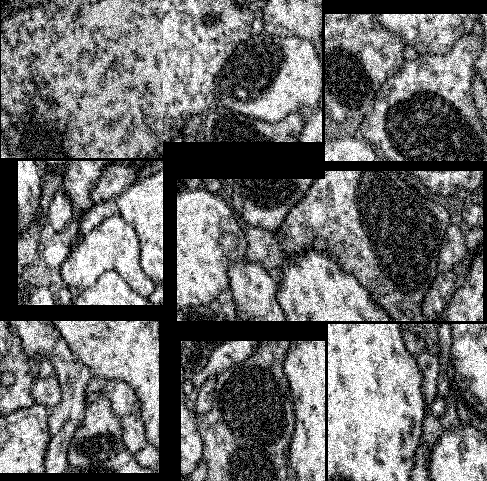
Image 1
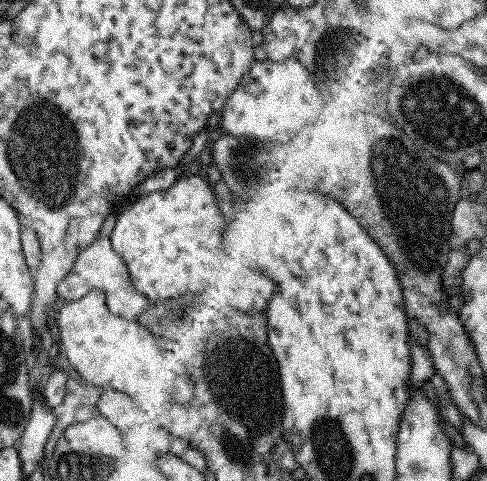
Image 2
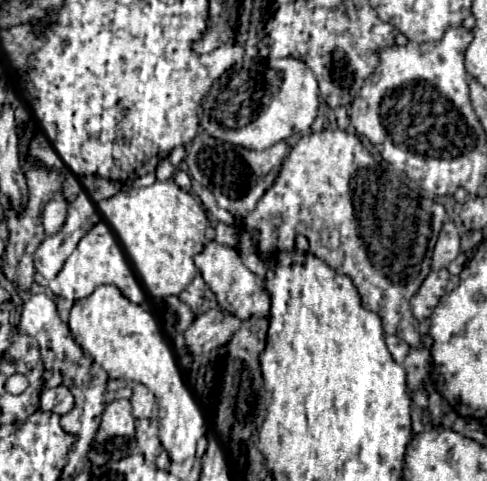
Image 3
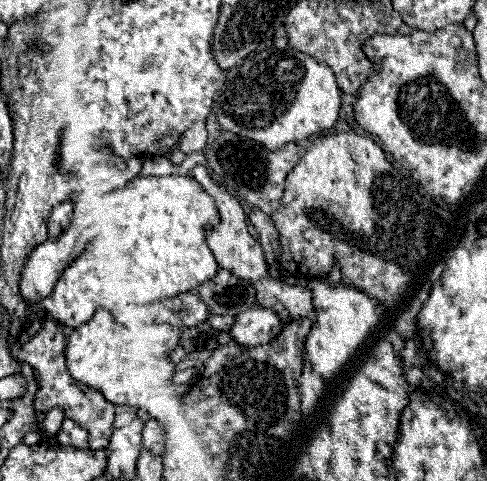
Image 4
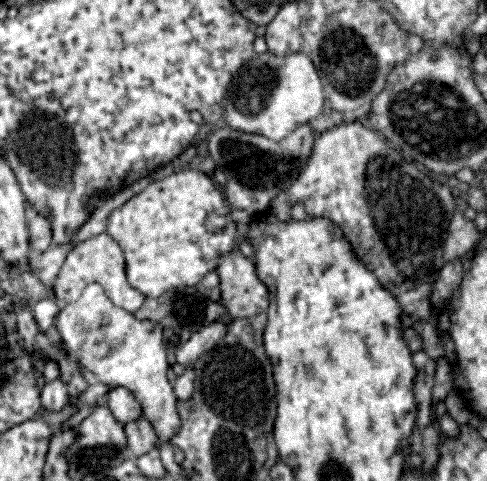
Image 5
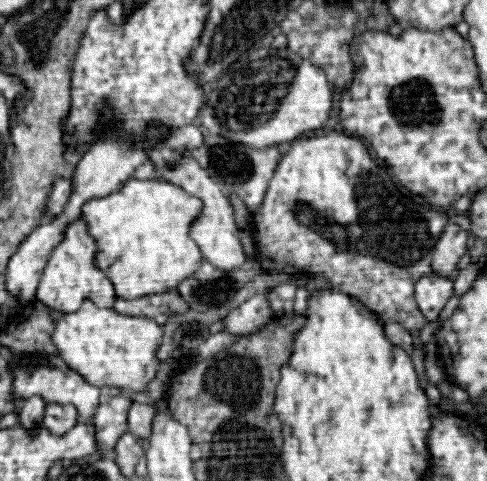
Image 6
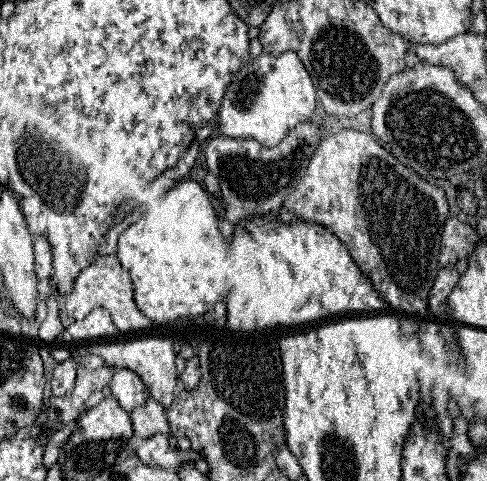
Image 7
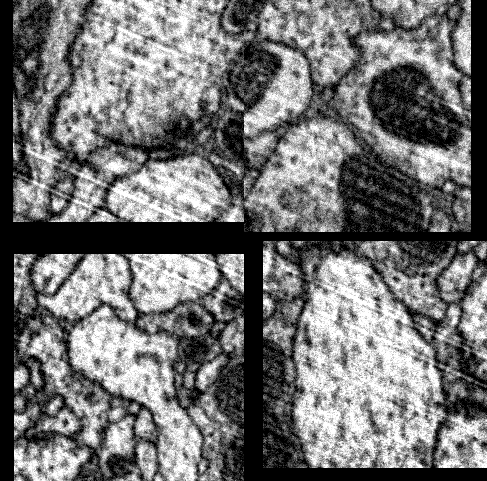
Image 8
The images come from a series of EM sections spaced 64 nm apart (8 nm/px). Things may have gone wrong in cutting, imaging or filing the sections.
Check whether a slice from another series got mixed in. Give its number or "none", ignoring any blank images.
none

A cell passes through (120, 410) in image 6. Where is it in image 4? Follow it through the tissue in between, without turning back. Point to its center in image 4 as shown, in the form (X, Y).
(127, 445)

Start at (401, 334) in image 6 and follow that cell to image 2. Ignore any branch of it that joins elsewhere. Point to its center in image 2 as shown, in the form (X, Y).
(418, 332)

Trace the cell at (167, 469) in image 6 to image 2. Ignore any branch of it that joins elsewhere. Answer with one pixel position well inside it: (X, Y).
(114, 352)

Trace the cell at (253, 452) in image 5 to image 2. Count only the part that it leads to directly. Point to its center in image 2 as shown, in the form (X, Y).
(235, 421)

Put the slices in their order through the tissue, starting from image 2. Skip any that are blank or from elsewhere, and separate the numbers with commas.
2, 7, 5, 1, 3, 8, 4, 6

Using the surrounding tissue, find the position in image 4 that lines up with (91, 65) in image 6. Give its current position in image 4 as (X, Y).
(92, 61)

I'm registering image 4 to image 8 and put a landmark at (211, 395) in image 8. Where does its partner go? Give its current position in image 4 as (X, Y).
(214, 387)

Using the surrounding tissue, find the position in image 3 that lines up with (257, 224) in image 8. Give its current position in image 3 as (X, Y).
(261, 239)

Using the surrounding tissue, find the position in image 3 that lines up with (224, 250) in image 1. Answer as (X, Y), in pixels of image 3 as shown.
(194, 240)

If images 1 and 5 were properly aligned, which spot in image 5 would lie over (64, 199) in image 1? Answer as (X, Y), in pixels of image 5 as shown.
(47, 215)

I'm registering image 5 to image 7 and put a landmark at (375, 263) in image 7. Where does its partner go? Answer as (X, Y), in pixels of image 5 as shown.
(382, 250)

